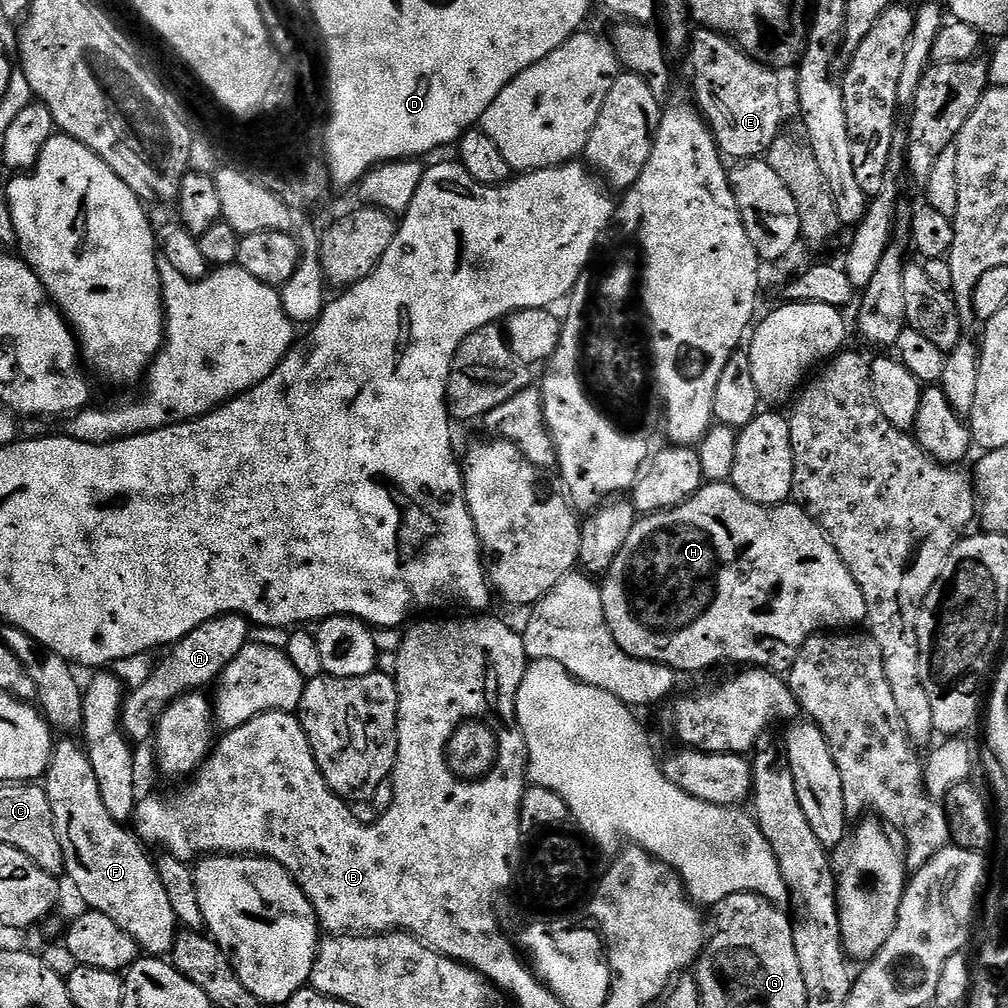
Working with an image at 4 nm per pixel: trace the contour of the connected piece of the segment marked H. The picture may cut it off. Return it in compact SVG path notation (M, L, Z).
M708 482L704 487L700 488L692 497L686 502L682 502L676 508L670 510L662 510L661 512L650 512L641 515L636 521L634 530L630 530L630 534L626 538L626 543L622 545L622 550L618 550L618 558L614 558L614 562L610 566L610 570L604 573L602 583L600 584L600 593L602 594L602 606L606 614L606 622L610 634L614 634L614 642L618 642L618 646L622 646L622 650L626 650L626 654L630 654L639 660L649 660L650 662L658 662L665 664L674 669L677 674L684 674L684 672L704 672L707 668L716 668L719 664L740 664L736 666L755 666L757 668L766 668L770 672L777 674L786 674L794 666L794 662L798 658L800 648L809 638L817 634L823 633L825 630L848 630L851 624L863 625L868 618L868 611L866 610L866 598L862 598L862 590L858 590L858 582L854 582L854 578L850 574L850 570L846 566L846 562L842 562L842 558L838 554L838 550L828 540L828 535L822 531L820 525L812 520L804 509L795 502L785 502L775 506L767 504L755 504L746 498L742 498L742 494L738 494L738 490L731 482Z

